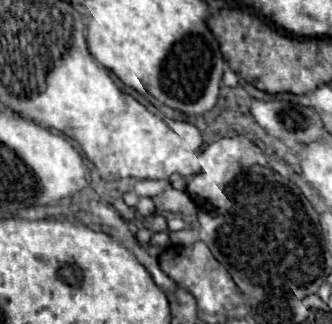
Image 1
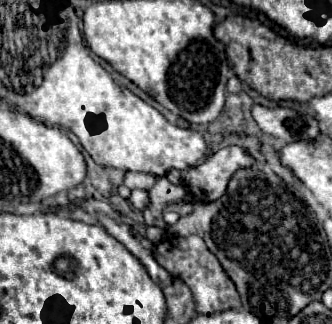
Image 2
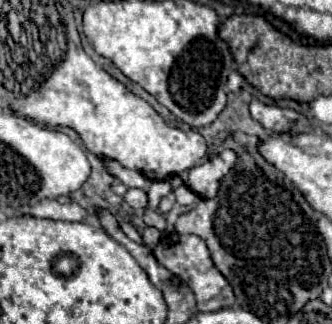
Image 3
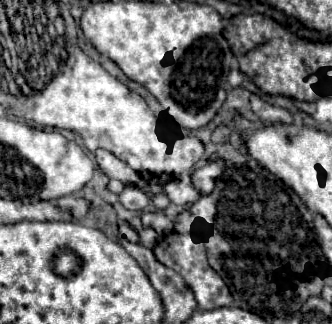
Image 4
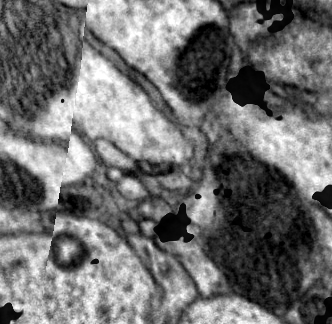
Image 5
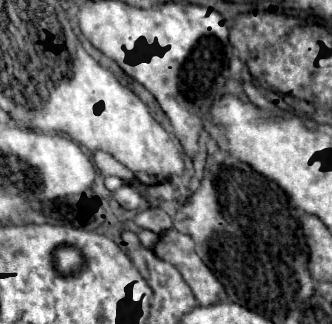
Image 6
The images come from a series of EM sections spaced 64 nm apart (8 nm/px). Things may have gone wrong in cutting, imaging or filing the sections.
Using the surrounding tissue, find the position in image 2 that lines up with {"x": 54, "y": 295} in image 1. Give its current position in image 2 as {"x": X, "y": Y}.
{"x": 50, "y": 288}

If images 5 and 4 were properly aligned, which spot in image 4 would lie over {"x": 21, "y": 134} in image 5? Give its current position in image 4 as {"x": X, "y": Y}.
{"x": 22, "y": 124}

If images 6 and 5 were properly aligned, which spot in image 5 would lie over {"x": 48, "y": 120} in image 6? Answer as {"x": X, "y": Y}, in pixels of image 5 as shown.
{"x": 47, "y": 130}

